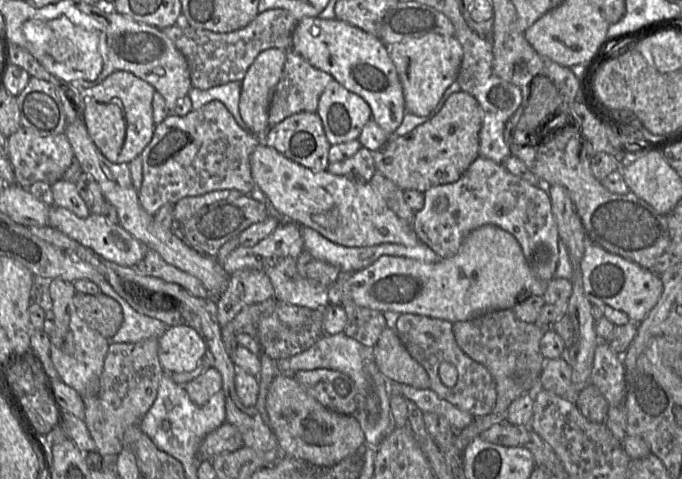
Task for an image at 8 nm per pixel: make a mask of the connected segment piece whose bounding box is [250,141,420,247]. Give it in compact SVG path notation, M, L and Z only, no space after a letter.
M262 141L250 157L254 184L270 201L273 209L284 219L309 227L331 242L346 247L368 247L385 243L414 247L420 243L411 225L400 219L387 207L375 189L367 182L350 176L335 175L328 170L313 171L302 166L267 146Z

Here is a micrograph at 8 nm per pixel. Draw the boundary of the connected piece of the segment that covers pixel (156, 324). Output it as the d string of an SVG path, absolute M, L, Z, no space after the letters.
M87 279L95 284L100 288L100 292L103 294L106 294L116 300L122 307L123 311L123 322L118 329L118 331L115 333L115 335L110 338L110 343L134 343L139 342L143 339L149 338L149 337L156 337L160 338L165 331L168 329L168 326L164 324L163 322L151 318L149 316L143 315L141 313L138 313L135 311L126 300L124 300L112 287L107 281L99 282L99 284L96 281L93 281L91 279Z

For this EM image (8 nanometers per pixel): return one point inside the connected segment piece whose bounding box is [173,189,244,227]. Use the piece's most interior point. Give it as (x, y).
(185, 208)

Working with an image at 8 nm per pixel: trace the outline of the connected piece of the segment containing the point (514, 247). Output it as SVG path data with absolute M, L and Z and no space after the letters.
M491 224L466 235L458 252L434 263L406 257L382 255L364 269L350 276L350 295L355 304L380 312L414 313L440 318L451 323L466 321L494 310L512 309L525 294L544 295L549 281L538 278L528 265L517 239Z

